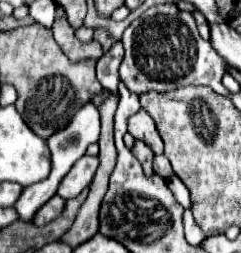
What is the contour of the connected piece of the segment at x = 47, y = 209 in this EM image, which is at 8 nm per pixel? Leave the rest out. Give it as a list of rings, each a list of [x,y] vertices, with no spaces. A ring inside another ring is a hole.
[[[56,194],[54,198],[50,198],[50,200],[42,206],[42,210],[38,210],[38,214],[34,216],[34,224],[36,224],[36,226],[46,226],[48,222],[56,220],[56,218],[64,212],[64,208],[66,208],[66,200]]]

